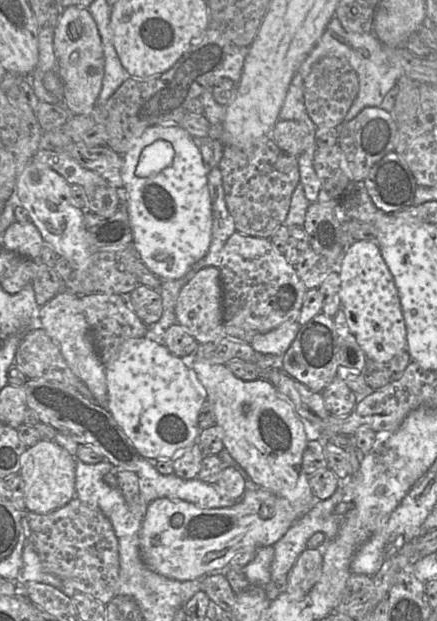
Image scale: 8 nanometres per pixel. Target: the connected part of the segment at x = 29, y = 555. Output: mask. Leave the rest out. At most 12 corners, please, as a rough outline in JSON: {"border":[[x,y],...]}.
{"border":[[29,539],[22,554],[16,583],[40,582],[60,589],[68,597],[77,591],[46,573]]}

